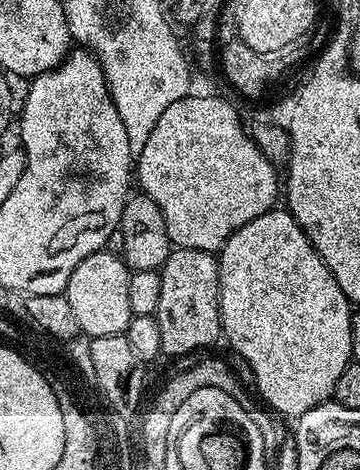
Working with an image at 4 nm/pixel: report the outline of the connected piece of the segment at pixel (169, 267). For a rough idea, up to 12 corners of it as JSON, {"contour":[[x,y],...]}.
{"contour":[[170,249],[155,315],[162,355],[222,337],[218,255]]}

